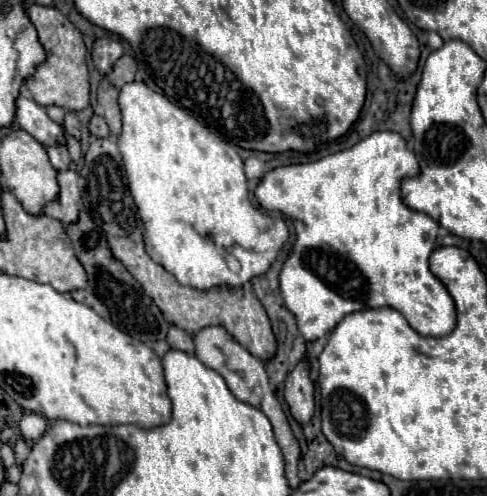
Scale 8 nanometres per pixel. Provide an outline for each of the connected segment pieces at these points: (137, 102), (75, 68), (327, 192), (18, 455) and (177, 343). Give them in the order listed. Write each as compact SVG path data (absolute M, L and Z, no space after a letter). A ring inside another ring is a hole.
M145 82L125 84L119 92L119 108L123 132L117 142L129 180L129 192L145 224L147 254L157 264L163 264L163 268L167 268L181 284L199 290L219 284L237 288L253 276L267 272L281 246L287 242L289 230L281 218L263 214L249 202L247 178L238 147L197 122L191 112L165 94L151 90Z
M31 4L27 10L29 20L37 28L39 42L45 48L45 62L41 62L33 76L25 80L27 90L31 92L33 100L41 106L61 106L65 110L83 110L89 104L89 72L87 72L87 62L85 62L85 44L81 32L71 24L71 20L61 14L55 6L41 6L41 4Z
M373 132L355 146L329 154L307 164L279 166L267 172L255 196L265 210L277 210L293 220L295 244L279 272L279 286L285 306L297 318L299 334L311 342L325 336L343 316L377 306L399 310L409 326L421 336L445 336L455 328L455 304L447 288L431 274L429 254L435 248L437 222L401 202L401 178L417 176L419 164L397 132Z
M21 438L21 440L17 440L17 442L15 442L13 450L15 450L15 460L17 460L17 466L19 466L19 468L23 468L23 462L27 460L27 456L29 456L29 452L31 452L29 444Z
M169 326L169 332L167 332L167 338L165 340L167 340L167 344L171 348L177 348L177 350L183 350L183 352L191 352L193 354L193 338L185 330L181 330L177 326Z

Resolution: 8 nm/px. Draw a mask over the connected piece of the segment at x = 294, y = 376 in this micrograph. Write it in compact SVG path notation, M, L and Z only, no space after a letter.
M301 362L287 376L285 382L285 402L291 410L291 416L299 424L307 424L313 416L313 382L307 372L307 364Z

